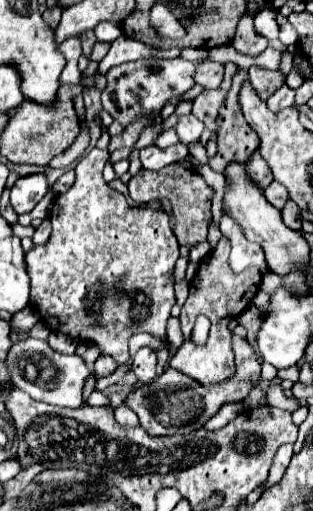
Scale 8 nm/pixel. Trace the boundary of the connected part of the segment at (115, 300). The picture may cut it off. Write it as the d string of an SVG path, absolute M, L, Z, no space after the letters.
M93 148L75 166L75 184L57 196L49 220L53 226L51 238L43 246L33 246L27 252L27 274L31 276L29 304L37 310L41 320L53 332L67 334L79 342L93 342L101 354L109 354L117 366L129 360L129 338L147 332L155 338L167 340L165 324L175 304L173 294L173 266L179 258L179 244L171 232L169 216L165 210L133 208L127 204L125 194L111 190L101 172L111 150Z

